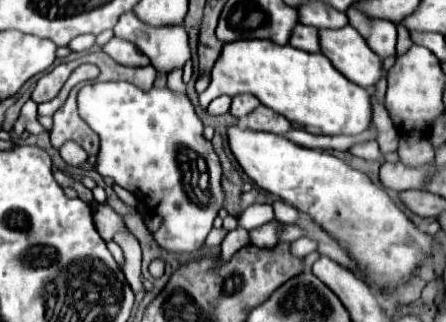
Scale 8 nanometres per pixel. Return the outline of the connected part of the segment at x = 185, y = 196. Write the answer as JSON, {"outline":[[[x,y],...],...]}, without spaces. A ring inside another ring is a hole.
{"outline":[[[92,82],[92,84],[86,84],[80,92],[78,92],[78,112],[82,116],[82,120],[100,136],[100,152],[98,152],[98,164],[96,164],[96,170],[102,174],[102,176],[110,176],[118,186],[130,190],[132,194],[136,194],[136,198],[140,202],[144,202],[146,206],[152,206],[152,210],[156,214],[160,214],[164,218],[160,230],[154,234],[156,236],[156,242],[166,248],[166,250],[172,250],[172,252],[192,252],[196,248],[200,248],[208,236],[208,232],[212,230],[212,222],[214,218],[218,216],[218,210],[222,208],[222,202],[224,202],[224,192],[222,192],[222,186],[220,186],[220,176],[222,176],[222,168],[220,168],[220,160],[212,148],[212,142],[206,140],[202,136],[202,120],[196,116],[194,112],[194,106],[190,104],[188,96],[186,94],[178,94],[178,92],[172,92],[168,86],[164,88],[156,88],[152,86],[148,92],[130,84],[130,82]]]}

